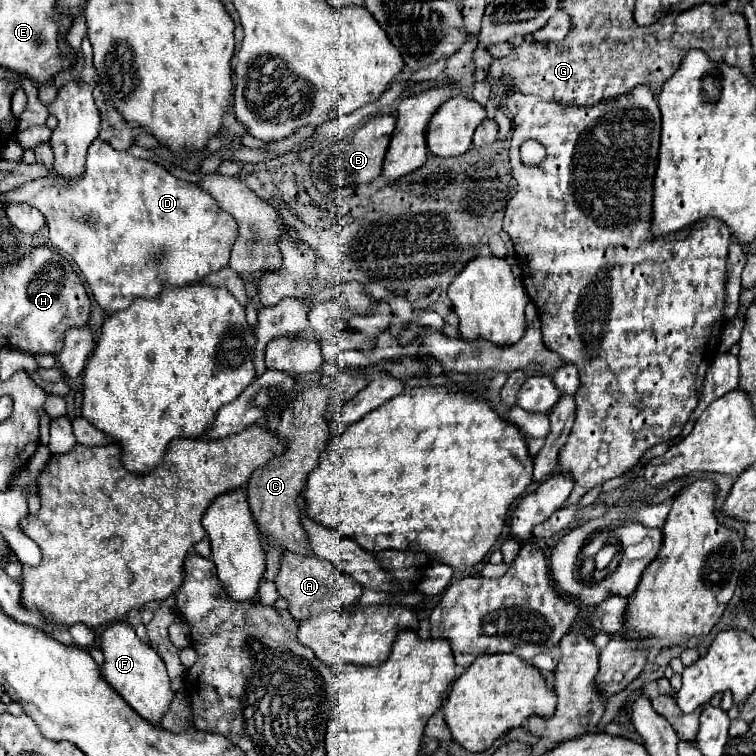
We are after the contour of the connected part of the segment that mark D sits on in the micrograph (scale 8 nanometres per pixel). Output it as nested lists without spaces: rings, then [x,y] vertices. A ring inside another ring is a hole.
[[[100,138],[90,144],[86,172],[80,178],[68,180],[58,174],[38,178],[10,190],[4,194],[4,200],[28,202],[44,214],[50,226],[50,242],[72,256],[104,312],[124,310],[136,296],[154,298],[168,284],[186,286],[224,268],[238,236],[238,224],[234,218],[228,212],[222,212],[216,200],[196,184],[182,182],[152,160],[134,158],[128,150],[114,150]]]

